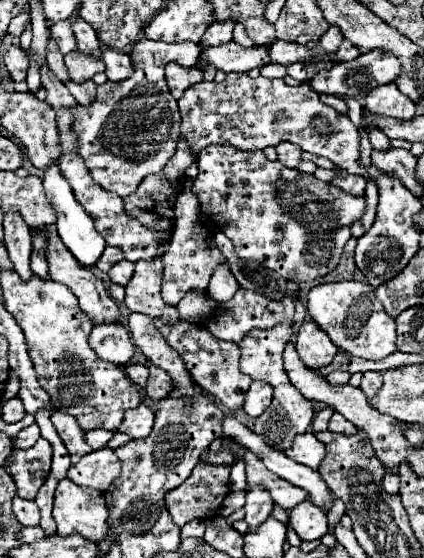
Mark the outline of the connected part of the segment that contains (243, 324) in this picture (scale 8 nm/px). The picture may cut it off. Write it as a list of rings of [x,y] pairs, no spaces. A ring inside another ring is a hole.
[[[288,281],[284,297],[278,299],[278,301],[262,297],[262,293],[254,293],[250,289],[238,289],[236,295],[228,303],[214,301],[208,291],[206,293],[190,291],[190,293],[186,293],[186,297],[182,297],[182,301],[176,305],[176,309],[178,309],[178,313],[184,321],[208,329],[214,337],[226,339],[226,341],[232,341],[232,343],[240,343],[242,337],[246,337],[246,333],[250,333],[250,329],[256,329],[256,327],[258,329],[270,329],[278,323],[292,325],[294,297],[298,297],[298,295],[300,295],[300,287],[294,281]]]

